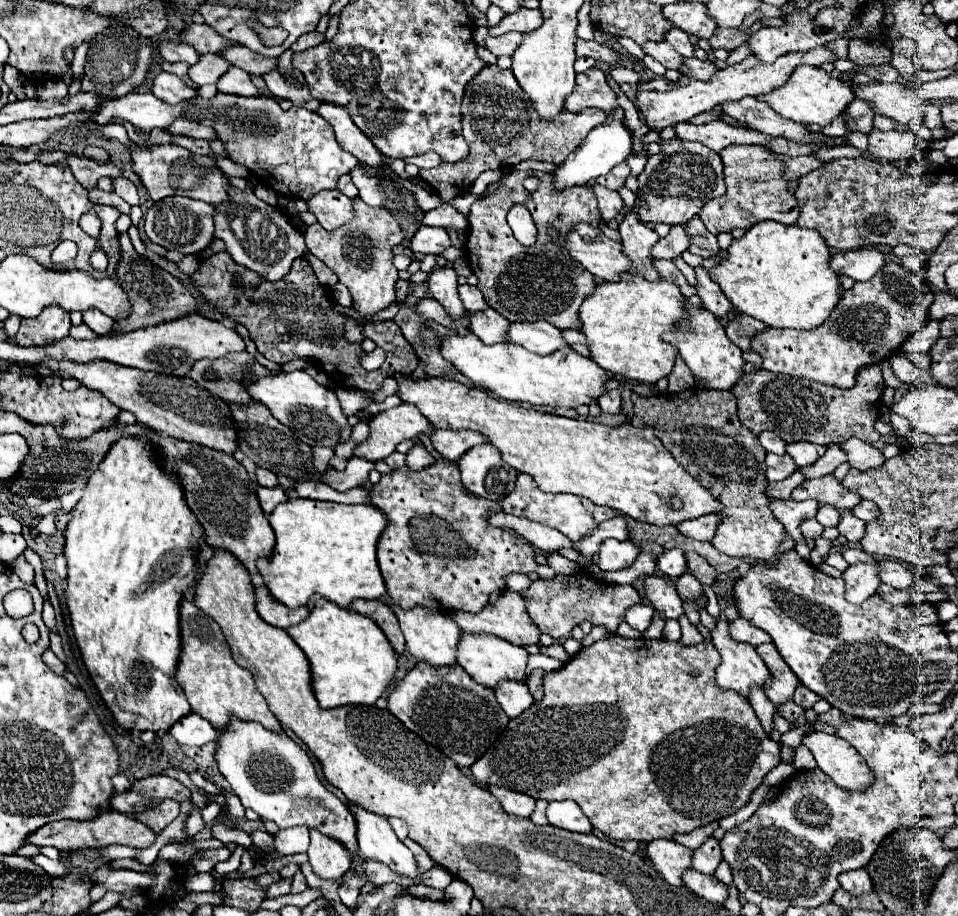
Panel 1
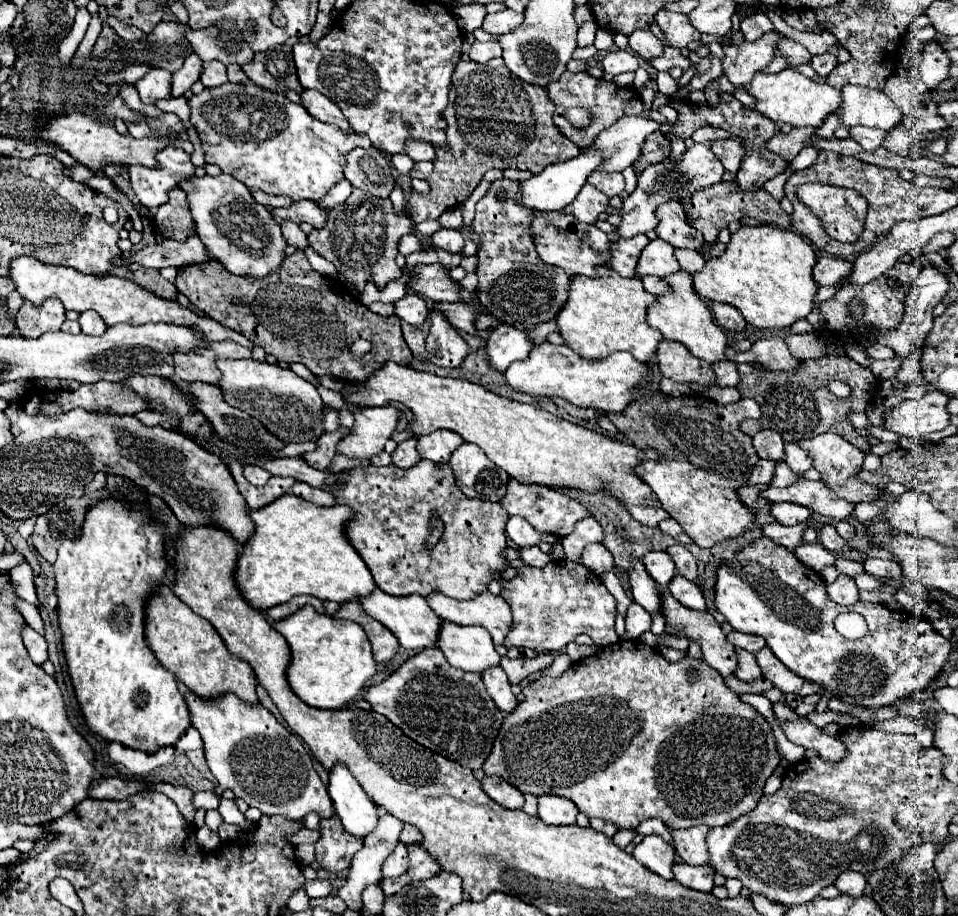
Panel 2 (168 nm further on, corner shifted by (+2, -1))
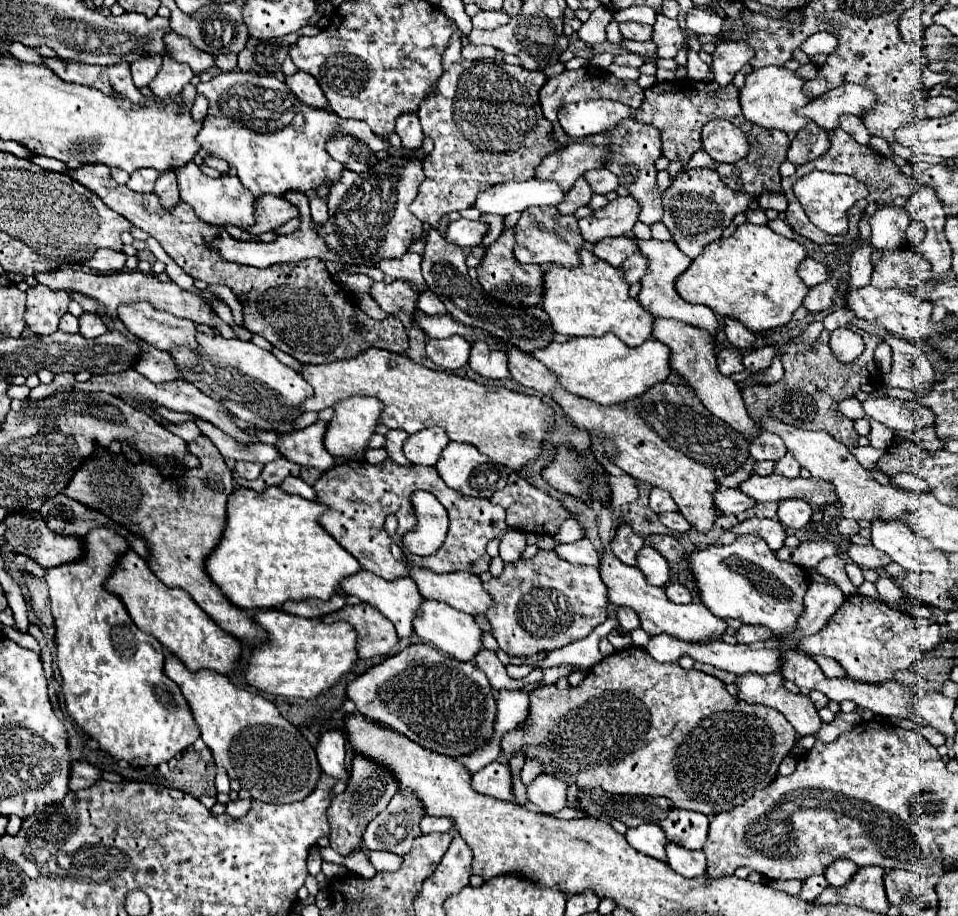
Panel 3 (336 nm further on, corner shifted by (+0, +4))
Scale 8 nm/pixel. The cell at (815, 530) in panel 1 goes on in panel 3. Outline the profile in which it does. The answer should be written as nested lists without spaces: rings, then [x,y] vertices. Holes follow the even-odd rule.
[[[756,517],[746,519],[740,525],[736,525],[732,529],[732,533],[736,533],[736,535],[744,535],[744,533],[758,535],[758,537],[766,539],[766,543],[772,551],[778,551],[786,539],[786,527],[778,519],[756,519]]]

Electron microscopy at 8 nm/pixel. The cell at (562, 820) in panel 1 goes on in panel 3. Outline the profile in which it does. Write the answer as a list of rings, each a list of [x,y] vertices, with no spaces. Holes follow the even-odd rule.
[[[538,775],[532,785],[528,787],[528,801],[534,805],[536,811],[554,815],[562,811],[568,803],[568,785],[552,775]]]

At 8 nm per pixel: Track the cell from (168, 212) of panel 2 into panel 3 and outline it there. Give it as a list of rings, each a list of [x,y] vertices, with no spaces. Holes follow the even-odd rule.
[[[172,171],[166,173],[166,175],[162,175],[162,177],[158,179],[158,183],[156,183],[154,193],[158,195],[160,205],[162,205],[166,211],[174,209],[174,207],[180,203],[180,193],[178,193],[178,187],[176,187],[176,175],[174,175]]]

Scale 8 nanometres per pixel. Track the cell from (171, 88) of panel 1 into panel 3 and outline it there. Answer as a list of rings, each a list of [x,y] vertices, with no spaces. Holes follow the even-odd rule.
[[[150,55],[146,59],[138,59],[130,65],[130,69],[132,69],[134,85],[138,89],[148,87],[154,81],[154,77],[158,75],[158,71],[162,69],[162,55]]]

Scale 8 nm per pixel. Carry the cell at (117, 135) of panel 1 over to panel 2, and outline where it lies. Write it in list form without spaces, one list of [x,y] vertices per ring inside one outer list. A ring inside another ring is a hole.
[[[168,146],[162,152],[158,152],[158,162],[162,168],[150,170],[142,166],[130,166],[130,184],[138,200],[154,210],[164,200],[168,200],[168,192],[176,188],[176,184],[184,178],[194,176],[194,166],[190,162],[190,156],[176,146]]]

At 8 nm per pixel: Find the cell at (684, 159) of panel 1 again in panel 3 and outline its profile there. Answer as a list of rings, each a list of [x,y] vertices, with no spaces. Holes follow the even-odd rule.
[[[618,197],[610,201],[604,209],[596,211],[594,217],[580,219],[582,237],[588,243],[598,243],[606,237],[630,235],[634,223],[638,221],[638,213],[642,211],[640,203],[634,197]]]

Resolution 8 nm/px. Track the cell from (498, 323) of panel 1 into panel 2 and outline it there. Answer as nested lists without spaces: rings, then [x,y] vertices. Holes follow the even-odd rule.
[[[436,302],[434,304],[434,310],[440,310],[444,314],[444,318],[454,326],[454,328],[460,328],[468,334],[476,334],[476,336],[482,336],[486,338],[488,332],[478,332],[476,326],[474,326],[474,320],[478,316],[478,312],[468,306],[468,304],[462,304],[462,302],[456,302],[456,304],[448,304],[448,302]]]

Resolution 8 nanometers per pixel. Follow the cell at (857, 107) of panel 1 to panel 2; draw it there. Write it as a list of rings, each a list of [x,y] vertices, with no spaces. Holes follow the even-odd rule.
[[[830,114],[826,116],[824,124],[812,134],[812,136],[818,136],[818,138],[826,138],[826,140],[832,140],[832,138],[848,138],[848,128],[844,128],[838,120],[838,116]]]

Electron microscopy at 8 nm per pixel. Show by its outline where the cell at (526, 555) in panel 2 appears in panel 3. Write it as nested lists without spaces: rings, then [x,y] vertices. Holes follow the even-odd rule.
[[[508,529],[502,539],[500,539],[500,557],[506,561],[506,563],[514,563],[522,557],[524,549],[526,549],[526,533],[522,531],[514,531],[514,529]]]

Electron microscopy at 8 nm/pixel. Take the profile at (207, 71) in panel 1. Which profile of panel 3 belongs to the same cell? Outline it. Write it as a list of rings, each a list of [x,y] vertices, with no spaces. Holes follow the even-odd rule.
[[[166,57],[162,71],[154,79],[154,83],[150,83],[150,89],[156,97],[164,99],[170,95],[178,95],[184,89],[184,85],[190,83],[192,77],[194,77],[194,73],[188,63],[178,63],[176,59]]]

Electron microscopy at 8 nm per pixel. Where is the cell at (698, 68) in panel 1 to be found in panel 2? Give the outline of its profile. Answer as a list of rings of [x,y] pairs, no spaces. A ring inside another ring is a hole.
[[[668,46],[664,48],[664,54],[662,54],[662,56],[648,60],[648,64],[650,64],[652,68],[656,68],[658,72],[662,72],[662,70],[670,70],[670,68],[674,68],[674,66],[680,66],[682,70],[686,70],[688,66],[692,66],[692,62],[690,62],[688,58],[684,58],[684,56],[680,54],[680,50],[676,50],[676,48],[668,48]]]

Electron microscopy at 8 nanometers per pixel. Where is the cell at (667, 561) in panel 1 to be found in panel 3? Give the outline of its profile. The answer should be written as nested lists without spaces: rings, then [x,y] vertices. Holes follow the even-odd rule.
[[[650,545],[642,547],[642,551],[638,553],[638,565],[636,565],[648,579],[648,583],[656,585],[656,587],[664,587],[670,581],[670,569],[668,569],[668,561],[662,559],[662,555],[658,555],[658,551]]]

